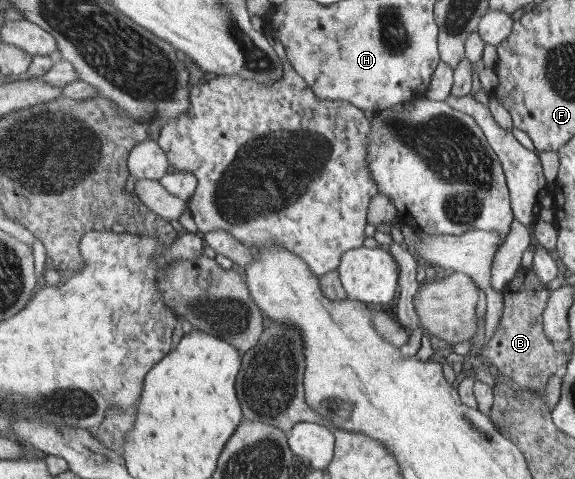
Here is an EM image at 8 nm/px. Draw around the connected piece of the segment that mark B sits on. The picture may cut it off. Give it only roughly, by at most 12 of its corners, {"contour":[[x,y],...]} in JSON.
{"contour":[[522,268],[504,291],[487,357],[528,389],[543,389],[556,351],[542,335],[546,289]]}

